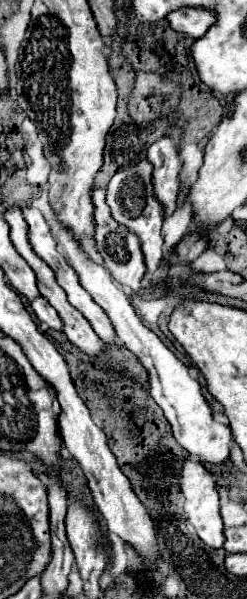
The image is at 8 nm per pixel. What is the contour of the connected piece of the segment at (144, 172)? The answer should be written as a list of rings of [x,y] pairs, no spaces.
[[[138,163],[130,169],[118,171],[108,187],[106,187],[106,203],[110,207],[112,217],[120,223],[126,225],[126,229],[130,229],[138,239],[140,239],[140,249],[144,253],[144,263],[148,269],[148,275],[152,275],[158,269],[158,263],[162,259],[162,221],[164,221],[164,213],[162,213],[162,205],[156,201],[154,197],[154,187],[152,187],[152,165],[150,163]]]

